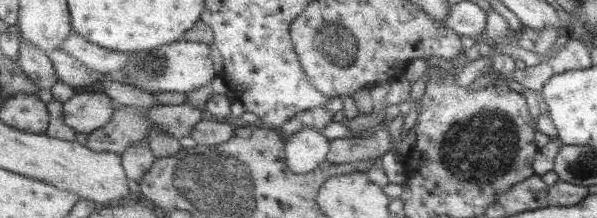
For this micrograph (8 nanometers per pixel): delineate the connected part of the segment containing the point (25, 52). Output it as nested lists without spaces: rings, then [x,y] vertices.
[[[23,39],[21,49],[21,66],[34,80],[39,89],[52,89],[60,81],[55,63],[47,51]]]

